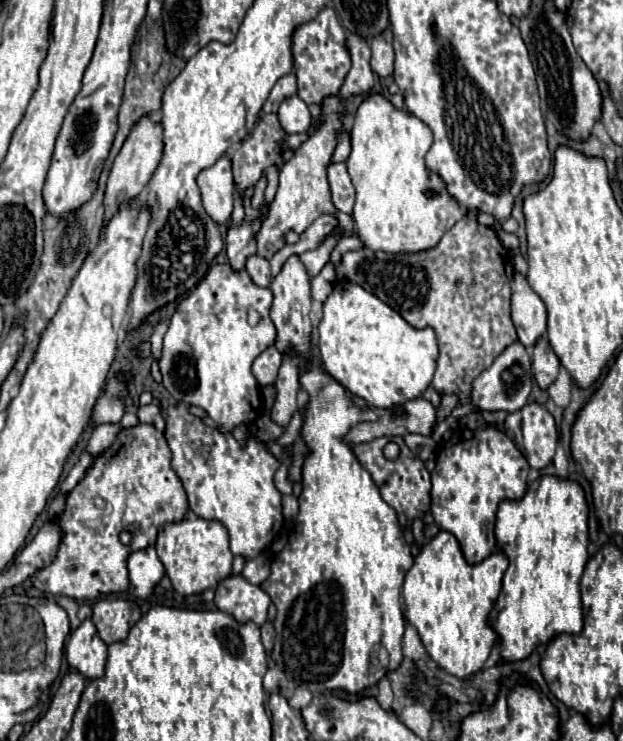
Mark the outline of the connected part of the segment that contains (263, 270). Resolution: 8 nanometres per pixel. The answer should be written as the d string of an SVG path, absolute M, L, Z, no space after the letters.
M250 256L246 262L246 272L250 274L252 282L260 288L268 288L272 282L272 274L270 274L270 264L268 260L260 258L260 256Z

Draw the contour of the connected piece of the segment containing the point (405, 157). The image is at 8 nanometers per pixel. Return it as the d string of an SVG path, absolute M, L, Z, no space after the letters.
M370 94L358 108L354 126L350 130L352 152L346 160L348 174L356 188L356 206L352 212L356 234L362 246L372 248L372 252L422 252L436 248L440 238L462 218L466 210L460 208L448 194L442 180L426 170L424 156L432 146L430 128L408 114L406 110L396 110L388 98L382 94Z

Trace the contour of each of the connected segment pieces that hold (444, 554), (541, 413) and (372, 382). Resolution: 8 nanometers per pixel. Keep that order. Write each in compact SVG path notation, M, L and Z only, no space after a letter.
M440 532L416 556L414 566L408 570L406 580L404 580L404 588L402 588L402 596L404 596L404 604L406 604L404 618L408 624L412 624L418 630L418 636L420 636L428 656L444 672L464 680L464 678L470 678L472 674L476 674L484 668L484 664L490 656L490 650L494 646L494 640L496 640L494 630L486 626L486 618L494 606L494 600L500 594L502 576L504 576L506 568L508 568L508 558L502 552L488 556L486 560L482 560L476 566L466 564L462 550L460 550L460 544L450 532Z
M526 404L520 412L522 412L522 434L524 434L522 448L526 452L526 460L530 468L542 470L548 464L552 464L558 444L554 418L550 416L548 410L544 410L538 404Z
M356 282L334 284L318 324L318 350L324 370L374 408L390 408L418 398L430 386L438 358L432 328L412 328L398 312Z

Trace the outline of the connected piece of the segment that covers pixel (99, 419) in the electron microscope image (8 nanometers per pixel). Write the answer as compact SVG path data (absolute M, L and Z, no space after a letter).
M118 378L110 380L106 384L106 392L98 398L98 402L94 406L92 424L104 424L104 422L120 424L120 420L124 416L122 396L124 396L124 384Z

